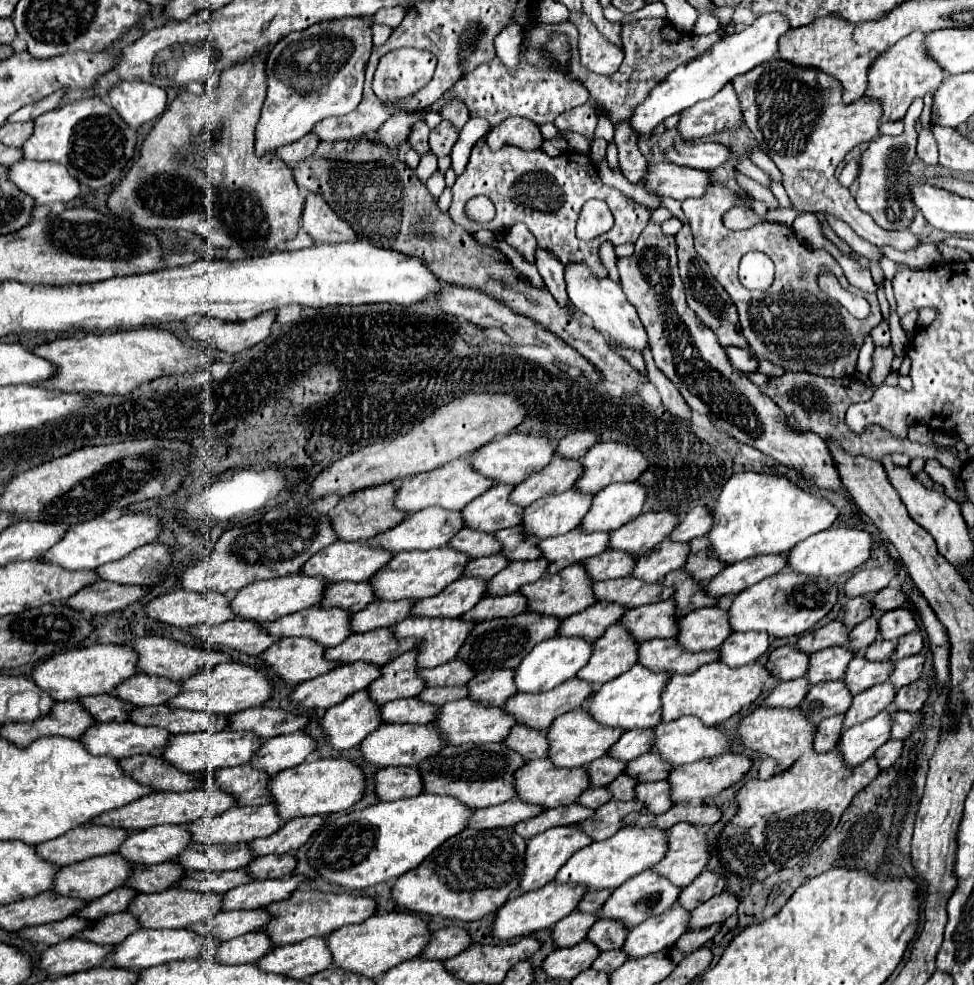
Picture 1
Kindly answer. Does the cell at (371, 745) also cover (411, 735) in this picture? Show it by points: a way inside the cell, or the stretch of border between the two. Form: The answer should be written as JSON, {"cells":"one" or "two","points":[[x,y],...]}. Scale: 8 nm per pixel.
{"cells":"one","points":[[394,746],[400,742]]}

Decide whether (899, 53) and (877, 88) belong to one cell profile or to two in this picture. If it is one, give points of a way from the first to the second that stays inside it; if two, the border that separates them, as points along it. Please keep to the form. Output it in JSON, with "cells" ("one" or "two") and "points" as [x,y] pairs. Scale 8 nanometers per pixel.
{"cells":"one","points":[[876,87]]}

